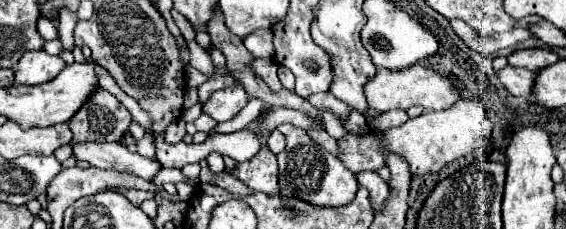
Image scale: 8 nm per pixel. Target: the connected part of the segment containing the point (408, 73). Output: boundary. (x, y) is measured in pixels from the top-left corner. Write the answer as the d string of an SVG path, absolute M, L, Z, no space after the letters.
M414 64L412 68L404 68L400 72L388 72L388 68L378 68L376 76L364 84L364 96L368 100L368 106L374 108L376 112L386 112L392 108L402 108L408 110L410 106L424 106L426 110L444 110L452 106L460 94L452 86L452 82L444 76L440 76L434 70L422 68L420 64Z

